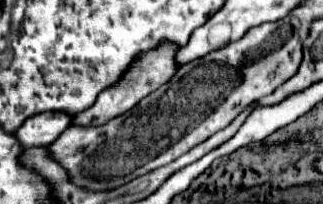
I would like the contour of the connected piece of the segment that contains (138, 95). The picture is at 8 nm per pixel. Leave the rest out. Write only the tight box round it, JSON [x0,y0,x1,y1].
[73,42,179,124]

